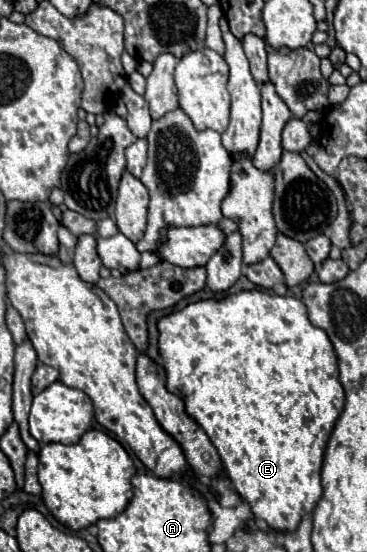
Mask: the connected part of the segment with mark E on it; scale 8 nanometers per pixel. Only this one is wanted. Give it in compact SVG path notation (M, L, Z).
M250 289L250 291L240 291L222 299L202 299L188 303L180 311L172 311L164 317L158 319L158 349L164 359L164 371L166 371L166 389L180 395L184 401L186 413L206 431L210 441L220 453L220 459L224 463L224 469L234 483L236 491L240 497L250 505L254 519L264 519L272 529L276 531L292 531L300 523L300 517L304 513L312 513L316 503L322 497L322 485L320 485L320 467L322 467L322 451L326 449L328 437L334 429L336 419L340 417L344 409L344 389L338 381L338 363L336 363L336 353L334 347L328 339L328 335L314 327L308 321L308 311L306 305L296 299L296 297L280 297L274 293L266 293L260 289Z

